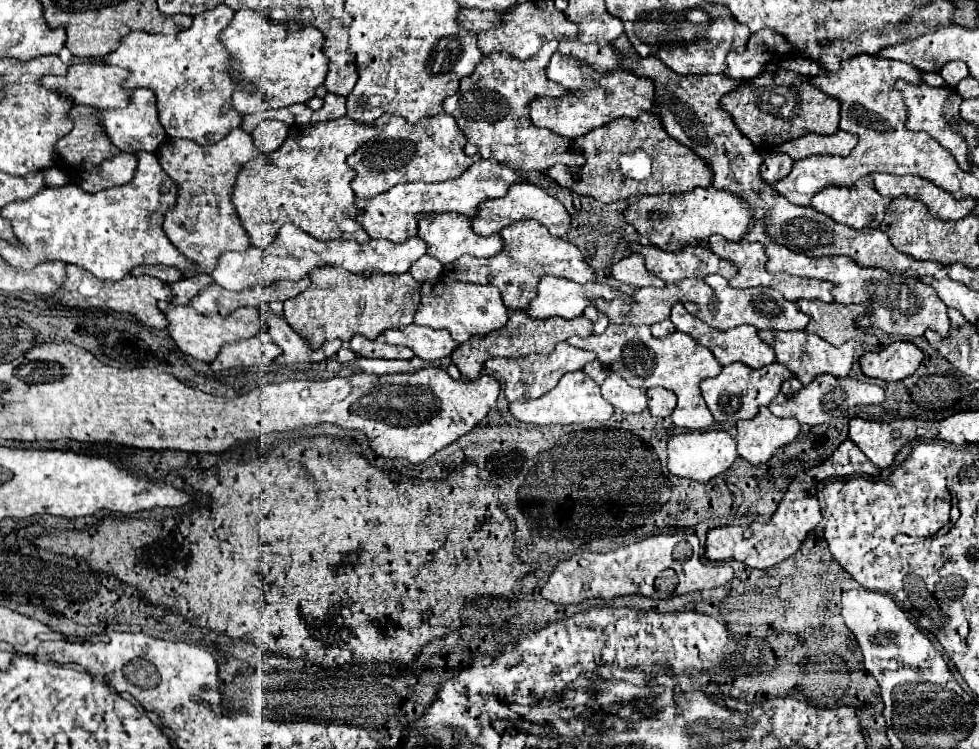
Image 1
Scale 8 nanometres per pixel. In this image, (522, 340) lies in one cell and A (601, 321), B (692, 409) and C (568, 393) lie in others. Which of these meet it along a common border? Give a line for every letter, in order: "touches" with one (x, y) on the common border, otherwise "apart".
A: touches (591, 322)
B: touches (582, 336)
C: apart

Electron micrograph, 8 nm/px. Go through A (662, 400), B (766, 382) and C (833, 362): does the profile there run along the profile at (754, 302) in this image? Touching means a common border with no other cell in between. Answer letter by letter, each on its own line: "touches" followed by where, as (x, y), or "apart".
A: apart
B: apart
C: touches (781, 330)

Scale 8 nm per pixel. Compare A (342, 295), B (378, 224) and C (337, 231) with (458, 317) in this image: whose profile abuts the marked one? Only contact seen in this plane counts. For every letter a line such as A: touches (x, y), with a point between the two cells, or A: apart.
A: touches (419, 303)
B: apart
C: apart

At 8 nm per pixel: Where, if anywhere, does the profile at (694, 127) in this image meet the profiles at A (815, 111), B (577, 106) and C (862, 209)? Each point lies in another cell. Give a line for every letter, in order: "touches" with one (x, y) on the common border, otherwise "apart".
A: touches (733, 118)
B: touches (643, 76)
C: touches (840, 222)

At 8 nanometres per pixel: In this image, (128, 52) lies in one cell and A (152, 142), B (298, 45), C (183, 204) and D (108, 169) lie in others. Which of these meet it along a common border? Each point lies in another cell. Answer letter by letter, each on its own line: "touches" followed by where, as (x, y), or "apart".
A: touches (157, 106)
B: touches (233, 57)
C: touches (202, 144)
D: apart

